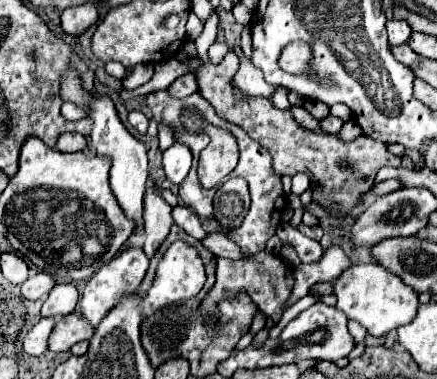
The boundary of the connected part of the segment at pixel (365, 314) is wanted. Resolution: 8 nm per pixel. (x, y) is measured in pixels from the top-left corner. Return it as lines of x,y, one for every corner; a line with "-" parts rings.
375,262
347,268
335,282
335,296
337,310
341,310
349,320
359,322
371,336
385,336
399,324
411,322
419,308
419,294
411,286
403,284
397,274
391,274
387,268

